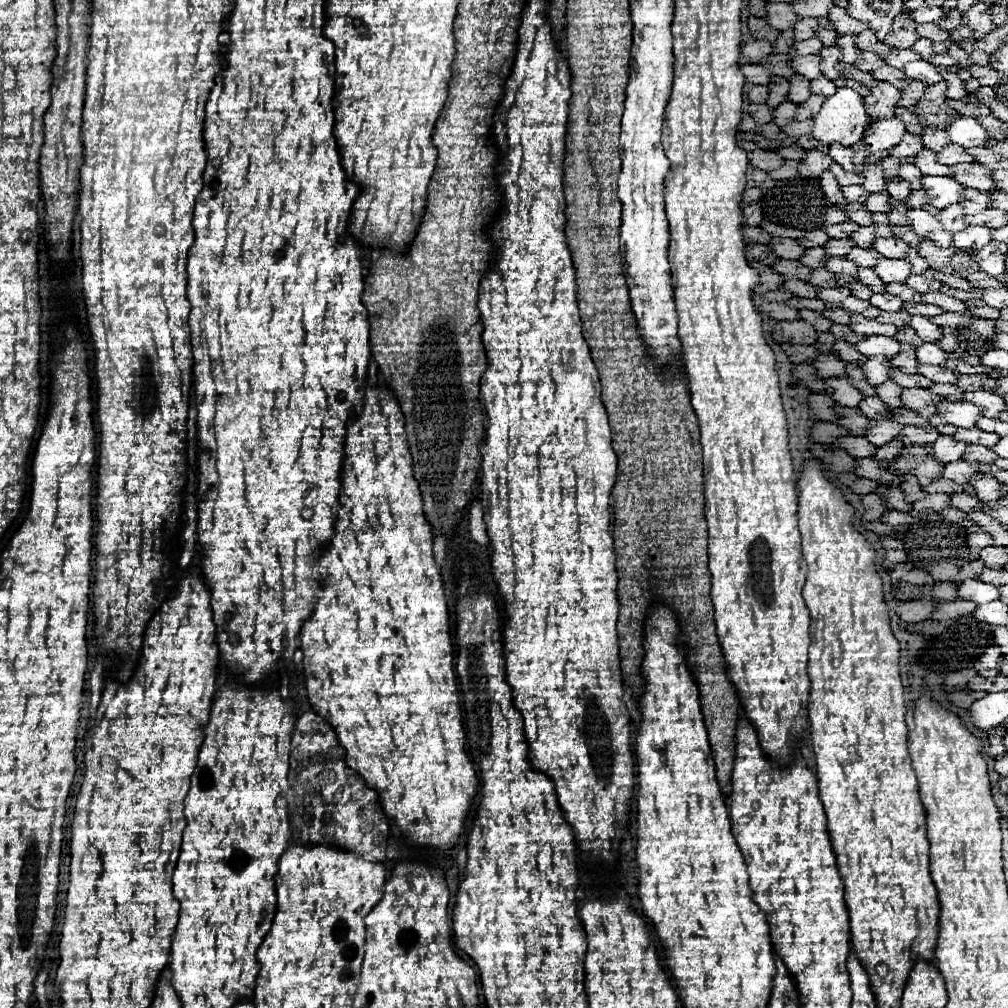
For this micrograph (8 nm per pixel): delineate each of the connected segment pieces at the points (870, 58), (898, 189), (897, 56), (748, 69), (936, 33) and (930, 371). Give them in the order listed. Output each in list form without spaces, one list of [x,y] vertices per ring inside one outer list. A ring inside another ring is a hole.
[[[864,52],[864,54],[862,54],[862,60],[856,60],[854,64],[856,64],[856,68],[860,68],[860,70],[872,72],[872,70],[876,70],[876,68],[880,68],[880,66],[884,64],[884,58],[876,56],[874,52]]]
[[[894,178],[888,182],[888,194],[890,194],[890,198],[894,198],[898,202],[906,202],[912,196],[912,188],[906,180]]]
[[[892,48],[890,54],[886,56],[886,62],[894,68],[904,68],[908,62],[920,60],[920,54],[914,50],[902,50],[902,48]]]
[[[744,64],[742,72],[752,84],[768,84],[772,80],[772,74],[762,64]]]
[[[918,24],[918,34],[930,38],[932,42],[950,42],[950,32],[942,30],[938,24]]]
[[[922,364],[918,368],[918,374],[924,374],[926,378],[930,378],[934,382],[956,382],[960,378],[958,372],[950,372],[944,366],[930,366],[930,364]]]

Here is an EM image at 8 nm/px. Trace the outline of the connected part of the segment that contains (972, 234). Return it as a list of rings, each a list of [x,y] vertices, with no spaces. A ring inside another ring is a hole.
[[[968,226],[962,232],[954,234],[954,246],[962,248],[962,250],[980,250],[982,246],[986,246],[992,240],[994,230],[988,226]]]

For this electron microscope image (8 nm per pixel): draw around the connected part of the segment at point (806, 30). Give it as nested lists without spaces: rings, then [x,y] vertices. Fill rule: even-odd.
[[[800,18],[794,26],[794,32],[796,32],[796,40],[808,40],[812,36],[816,36],[816,30],[818,30],[820,22],[816,18]]]

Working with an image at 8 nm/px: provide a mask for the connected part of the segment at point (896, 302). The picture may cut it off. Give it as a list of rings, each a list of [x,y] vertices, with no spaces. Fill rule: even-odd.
[[[874,294],[870,298],[870,304],[880,308],[880,310],[886,310],[886,312],[896,312],[896,310],[902,310],[904,306],[904,300],[900,296],[894,296],[894,294]]]

